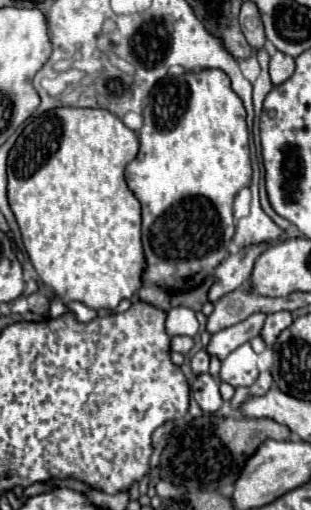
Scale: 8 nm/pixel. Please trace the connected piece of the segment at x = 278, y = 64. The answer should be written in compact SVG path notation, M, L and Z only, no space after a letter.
M276 52L270 58L270 78L274 86L280 86L282 82L286 82L292 74L294 74L294 58L284 54L284 52Z

